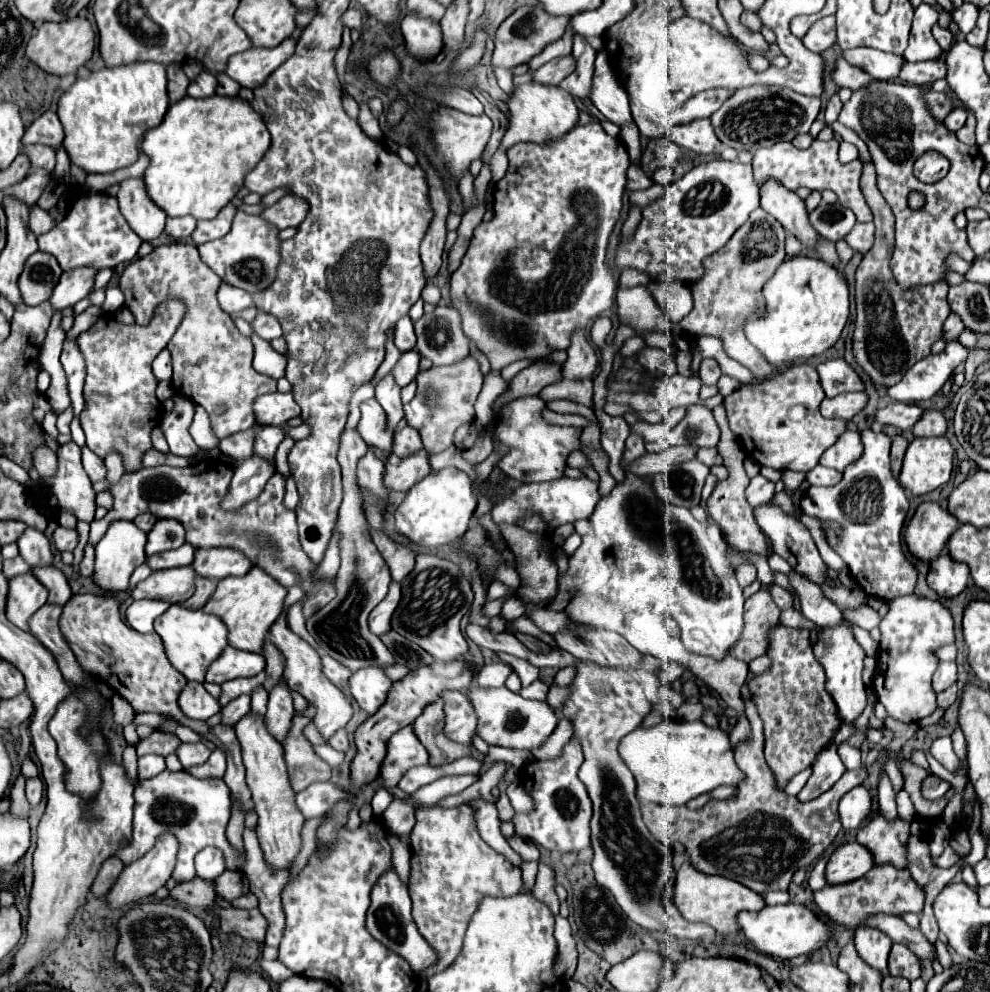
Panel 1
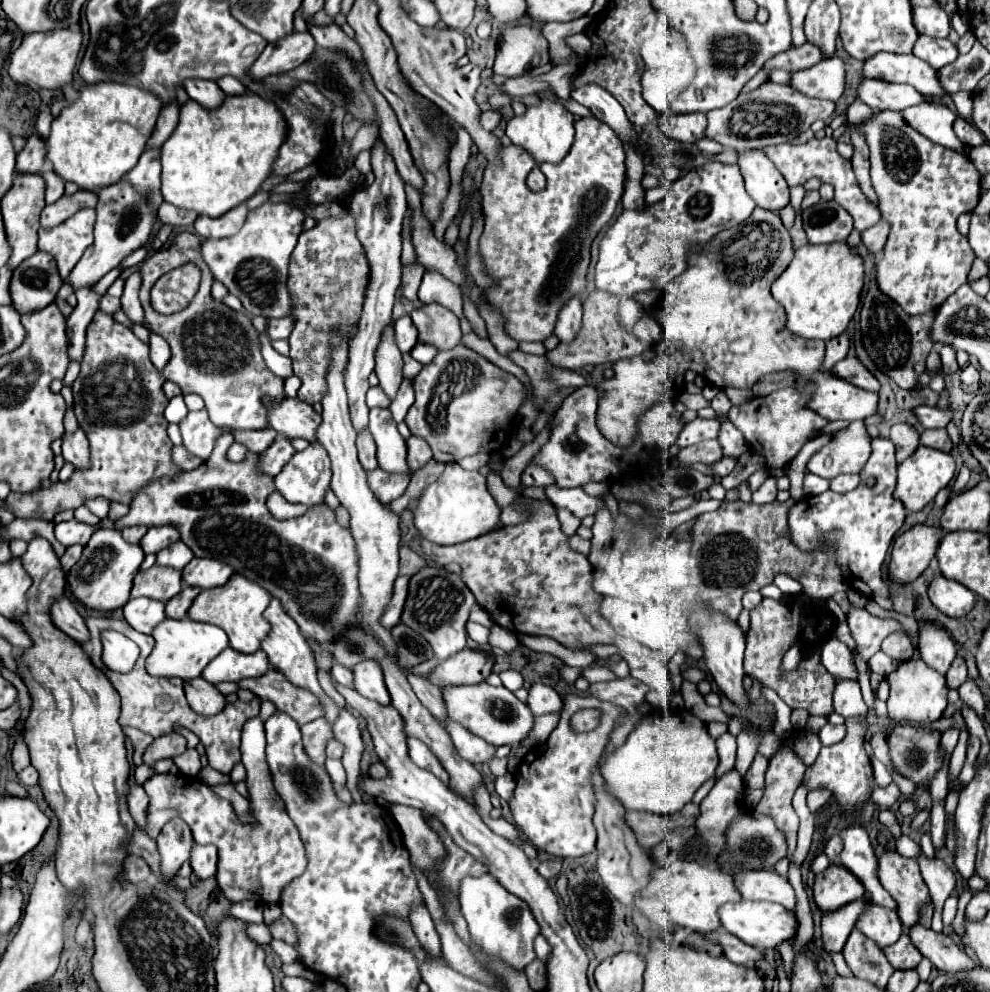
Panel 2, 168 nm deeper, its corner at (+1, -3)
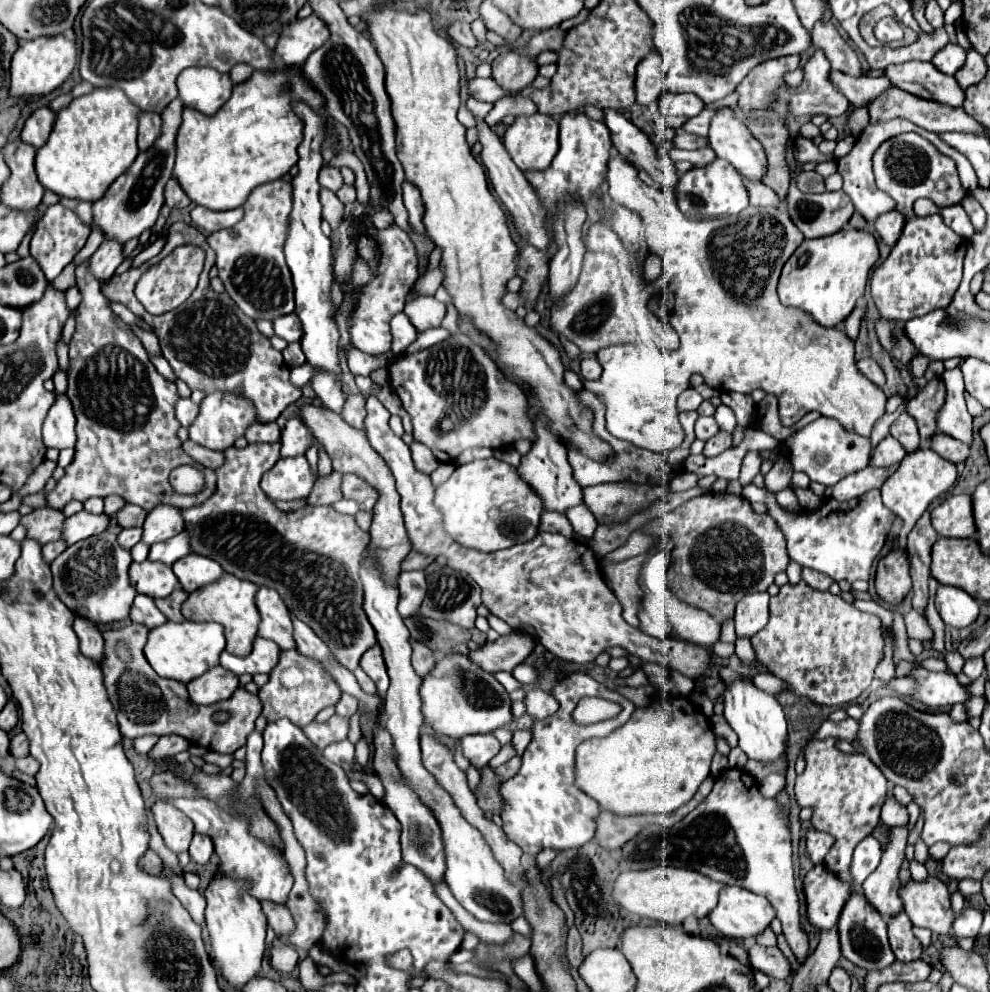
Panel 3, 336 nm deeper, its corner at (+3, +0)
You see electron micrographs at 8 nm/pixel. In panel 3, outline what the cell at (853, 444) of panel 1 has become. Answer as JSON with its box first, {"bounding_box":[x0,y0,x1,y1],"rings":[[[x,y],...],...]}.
{"bounding_box":[786,416,872,486],"rings":[[[820,416],[818,420],[810,422],[802,430],[786,438],[786,446],[788,446],[788,454],[790,454],[788,460],[792,464],[792,470],[804,472],[812,482],[820,482],[824,486],[834,486],[844,476],[862,470],[868,464],[872,450],[870,440],[858,434],[846,434],[838,422],[824,416]]]}

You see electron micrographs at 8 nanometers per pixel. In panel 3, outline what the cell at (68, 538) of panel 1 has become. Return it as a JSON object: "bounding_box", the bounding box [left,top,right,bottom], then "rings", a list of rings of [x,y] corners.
{"bounding_box":[64,510,110,544],"rings":[[[80,510],[78,514],[66,518],[64,522],[64,540],[66,544],[80,542],[84,538],[90,538],[94,534],[102,534],[110,524],[110,516],[106,514],[90,514],[86,510]]]}

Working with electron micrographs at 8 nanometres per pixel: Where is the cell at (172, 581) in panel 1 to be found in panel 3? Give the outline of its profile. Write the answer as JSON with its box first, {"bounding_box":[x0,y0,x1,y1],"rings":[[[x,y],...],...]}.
{"bounding_box":[130,562,178,598],"rings":[[[132,562],[130,566],[130,582],[138,594],[146,594],[152,598],[162,598],[172,594],[178,588],[178,578],[172,568],[164,562]]]}

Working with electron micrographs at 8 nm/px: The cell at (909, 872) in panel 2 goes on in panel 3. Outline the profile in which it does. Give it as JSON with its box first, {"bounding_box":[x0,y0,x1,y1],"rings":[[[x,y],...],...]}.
{"bounding_box":[900,878,956,934],"rings":[[[928,878],[924,884],[912,880],[902,886],[900,896],[912,924],[930,928],[936,934],[950,934],[956,914],[950,908],[950,892],[942,880]]]}

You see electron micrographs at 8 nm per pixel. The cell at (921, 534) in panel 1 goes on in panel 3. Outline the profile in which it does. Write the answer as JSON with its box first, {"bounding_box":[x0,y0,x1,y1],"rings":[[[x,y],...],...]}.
{"bounding_box":[874,550,912,606],"rings":[[[892,550],[886,558],[882,558],[878,562],[874,586],[876,586],[878,596],[884,602],[888,602],[892,606],[902,604],[904,596],[912,588],[908,556],[900,550]]]}

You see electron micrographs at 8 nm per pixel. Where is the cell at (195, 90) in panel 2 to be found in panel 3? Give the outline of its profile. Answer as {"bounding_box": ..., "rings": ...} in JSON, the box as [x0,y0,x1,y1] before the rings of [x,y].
{"bounding_box":[176,68,234,114],"rings":[[[186,68],[176,84],[184,108],[194,108],[202,114],[216,114],[230,98],[234,86],[228,74],[218,74],[212,68]]]}

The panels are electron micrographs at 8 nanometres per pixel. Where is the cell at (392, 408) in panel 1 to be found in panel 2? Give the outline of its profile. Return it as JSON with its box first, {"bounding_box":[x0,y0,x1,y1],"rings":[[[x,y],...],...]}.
{"bounding_box":[376,329,404,399],"rings":[[[392,329],[384,331],[384,337],[380,341],[380,347],[376,351],[376,375],[380,379],[380,389],[388,395],[388,399],[396,399],[396,393],[400,389],[400,383],[404,379],[402,375],[402,353],[396,347],[392,339]]]}

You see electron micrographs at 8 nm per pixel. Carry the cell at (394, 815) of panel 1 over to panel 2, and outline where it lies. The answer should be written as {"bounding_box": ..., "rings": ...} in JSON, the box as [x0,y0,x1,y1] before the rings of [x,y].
{"bounding_box":[408,737,448,785],"rings":[[[408,737],[408,755],[410,755],[410,761],[414,765],[418,765],[420,769],[426,769],[430,773],[434,773],[436,777],[440,777],[440,781],[444,781],[448,785],[448,773],[444,771],[444,767],[440,765],[440,761],[436,759],[436,755],[416,737]]]}

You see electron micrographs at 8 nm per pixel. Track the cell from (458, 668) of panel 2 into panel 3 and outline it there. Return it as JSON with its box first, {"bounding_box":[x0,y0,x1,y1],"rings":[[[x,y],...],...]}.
{"bounding_box":[468,632,536,672],"rings":[[[510,632],[506,636],[500,636],[496,642],[486,642],[480,650],[472,650],[468,656],[474,664],[478,664],[482,670],[494,672],[512,672],[514,666],[522,664],[530,652],[534,650],[536,642],[530,638],[530,634],[522,632]]]}

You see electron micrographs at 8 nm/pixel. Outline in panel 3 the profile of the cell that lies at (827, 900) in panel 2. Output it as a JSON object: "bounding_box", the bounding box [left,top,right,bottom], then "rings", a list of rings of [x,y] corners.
{"bounding_box":[804,864,850,930],"rings":[[[816,864],[804,876],[806,896],[806,920],[818,930],[830,930],[840,918],[840,910],[846,904],[850,886],[840,882],[824,864]]]}

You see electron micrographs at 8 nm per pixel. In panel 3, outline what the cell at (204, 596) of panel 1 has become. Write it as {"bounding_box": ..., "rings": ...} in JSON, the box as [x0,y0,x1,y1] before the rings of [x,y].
{"bounding_box":[156,588,188,622],"rings":[[[176,588],[168,598],[156,598],[156,606],[158,610],[170,620],[170,622],[182,622],[184,616],[180,614],[180,606],[182,602],[188,598],[188,594],[182,588]]]}

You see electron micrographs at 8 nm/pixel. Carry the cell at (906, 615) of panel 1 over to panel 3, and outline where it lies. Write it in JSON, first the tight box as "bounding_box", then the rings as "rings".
{"bounding_box":[912,668,970,710],"rings":[[[926,668],[912,670],[912,676],[918,680],[918,692],[912,696],[914,700],[926,704],[932,710],[942,706],[952,706],[956,702],[966,702],[970,698],[968,686],[960,684],[954,674],[930,672]]]}

